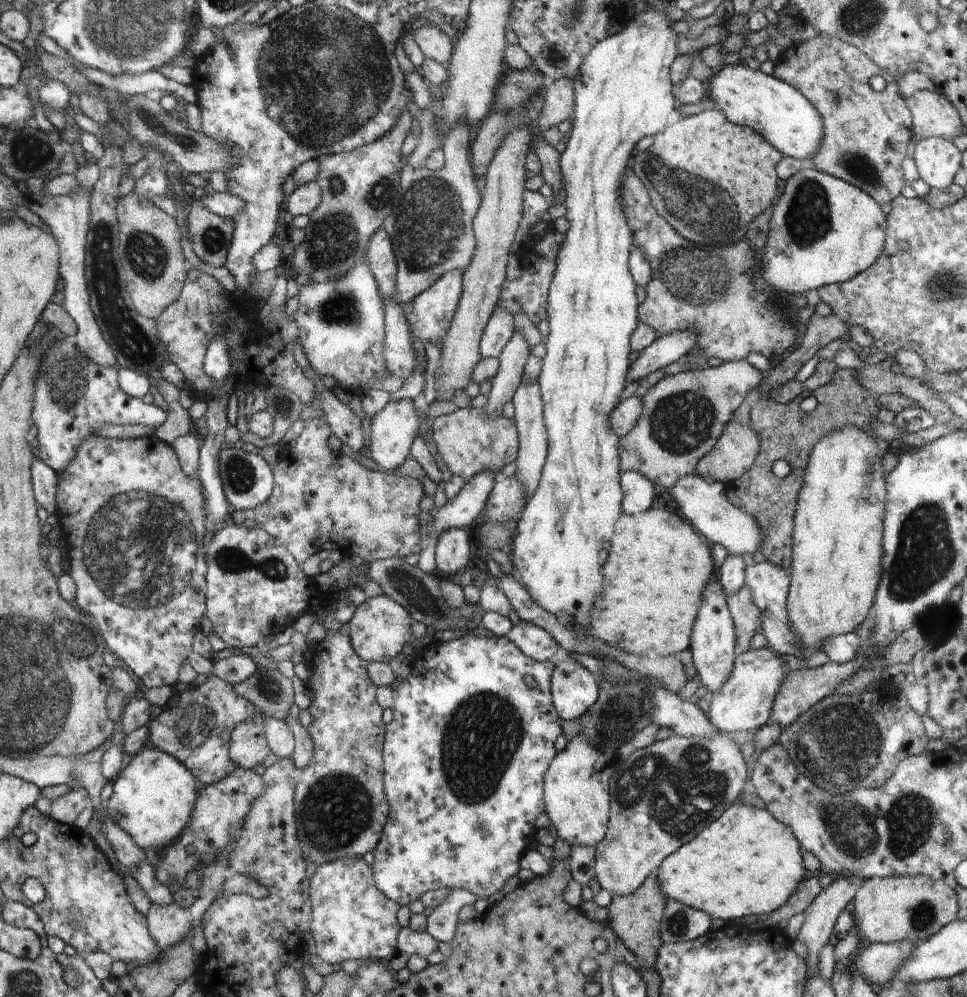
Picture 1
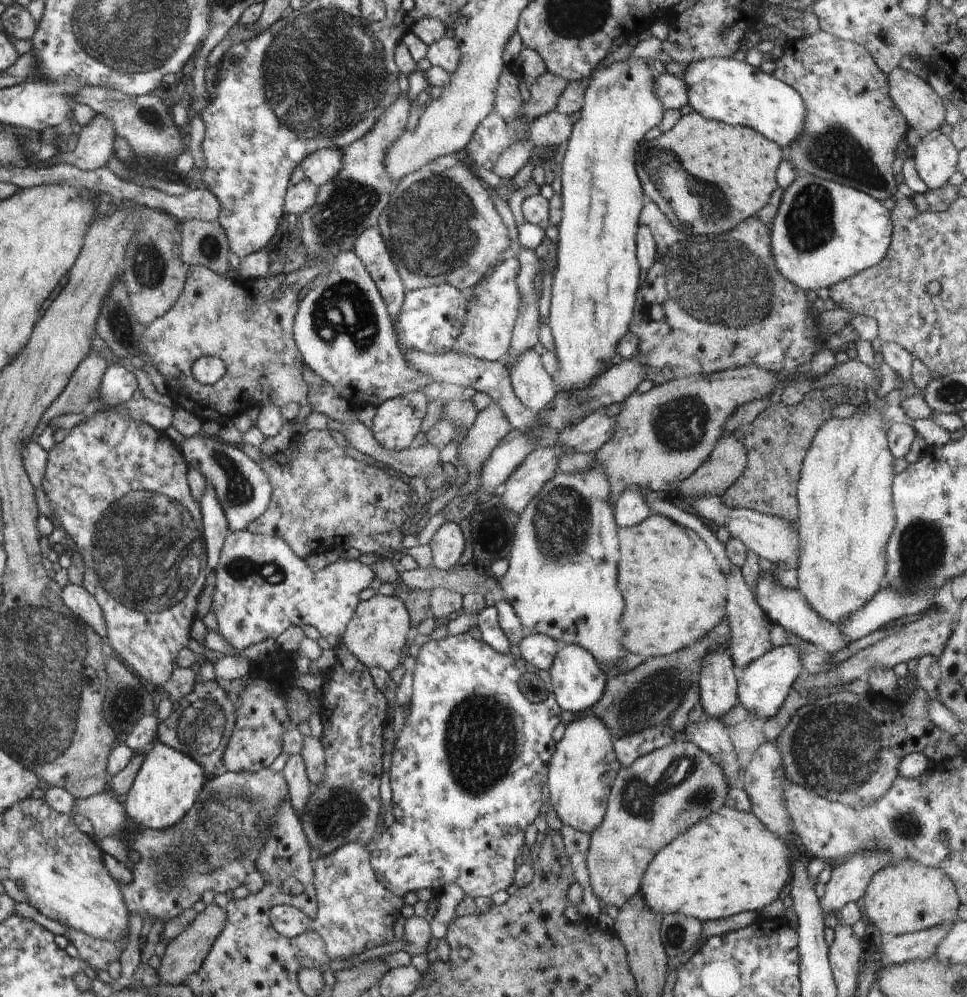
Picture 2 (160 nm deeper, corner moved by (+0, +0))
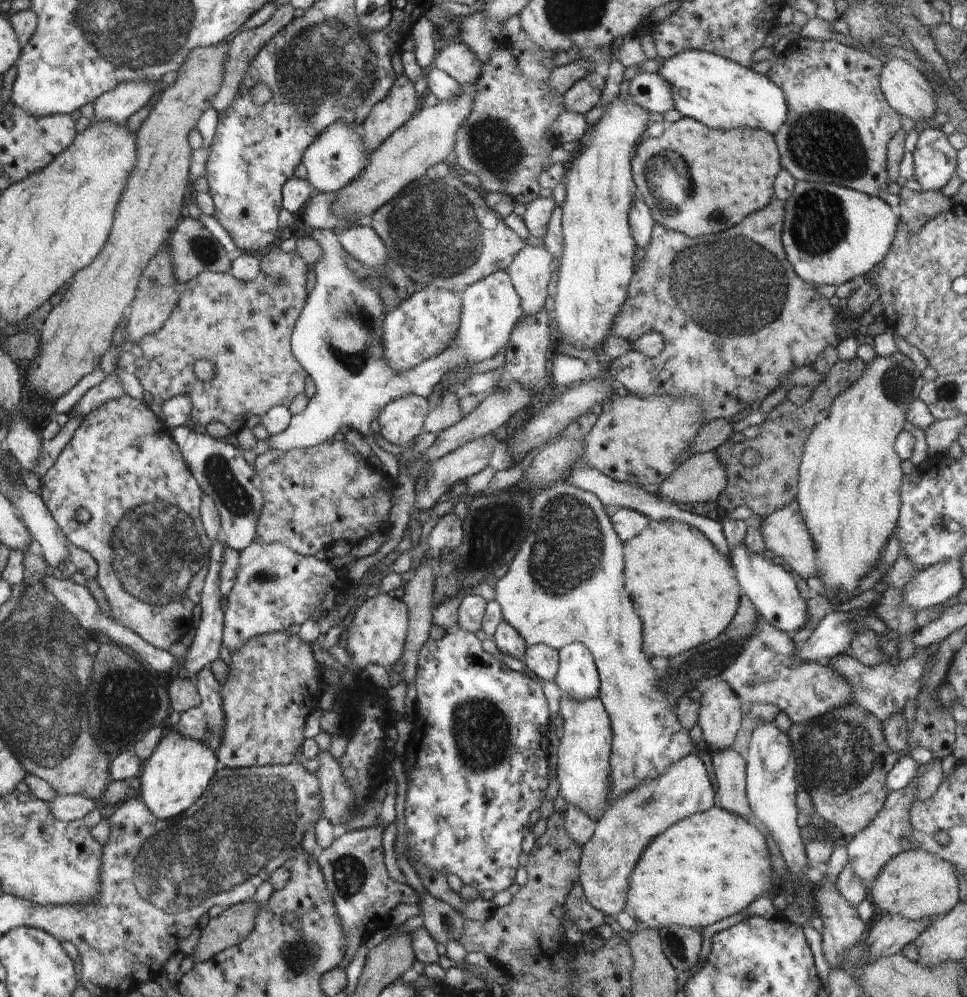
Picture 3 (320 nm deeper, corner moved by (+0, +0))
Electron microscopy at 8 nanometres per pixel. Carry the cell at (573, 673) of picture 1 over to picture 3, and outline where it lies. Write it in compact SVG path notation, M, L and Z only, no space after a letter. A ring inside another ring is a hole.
M570 643L559 650L559 665L554 682L569 697L598 697L599 674L592 653L582 643Z

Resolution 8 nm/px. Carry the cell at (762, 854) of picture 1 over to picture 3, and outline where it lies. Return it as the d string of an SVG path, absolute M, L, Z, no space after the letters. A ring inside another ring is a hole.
M716 804L668 827L648 843L629 874L627 904L634 908L634 919L649 929L680 925L701 930L744 910L771 885L773 870L765 837L748 820Z

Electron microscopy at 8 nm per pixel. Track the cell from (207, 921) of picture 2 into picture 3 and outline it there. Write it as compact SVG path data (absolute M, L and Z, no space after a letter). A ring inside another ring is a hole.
M255 901L235 904L232 908L225 907L217 918L210 919L208 926L201 930L200 940L194 954L194 964L204 963L205 960L212 959L218 953L225 951L227 948L240 944L254 930L257 924L257 914L259 904Z

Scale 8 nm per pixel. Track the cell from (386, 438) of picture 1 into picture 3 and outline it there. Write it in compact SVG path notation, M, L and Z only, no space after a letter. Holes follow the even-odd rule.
M409 394L391 400L377 418L380 434L394 446L408 447L422 432L429 411L428 398L420 395Z

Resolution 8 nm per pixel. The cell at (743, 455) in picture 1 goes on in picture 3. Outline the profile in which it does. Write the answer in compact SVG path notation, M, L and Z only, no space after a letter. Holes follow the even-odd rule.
M713 451L686 457L668 479L664 480L653 491L670 503L679 502L698 504L698 502L714 502L725 489L727 476L725 468L721 465L717 454Z

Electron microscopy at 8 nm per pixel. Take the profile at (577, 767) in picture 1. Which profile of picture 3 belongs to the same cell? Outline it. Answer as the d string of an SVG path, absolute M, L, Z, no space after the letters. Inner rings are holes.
M561 695L559 713L564 718L564 734L558 748L557 773L559 794L572 807L581 808L595 821L602 816L603 804L610 788L610 755L612 752L613 730L611 720L599 697L576 700L568 695Z

